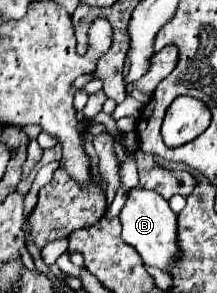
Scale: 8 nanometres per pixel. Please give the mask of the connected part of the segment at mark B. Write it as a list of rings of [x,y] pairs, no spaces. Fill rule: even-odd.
[[[146,188],[130,190],[128,200],[120,212],[120,222],[122,222],[124,242],[138,250],[144,264],[170,274],[170,268],[178,262],[180,246],[176,238],[176,214],[170,210],[168,202],[154,190]]]

